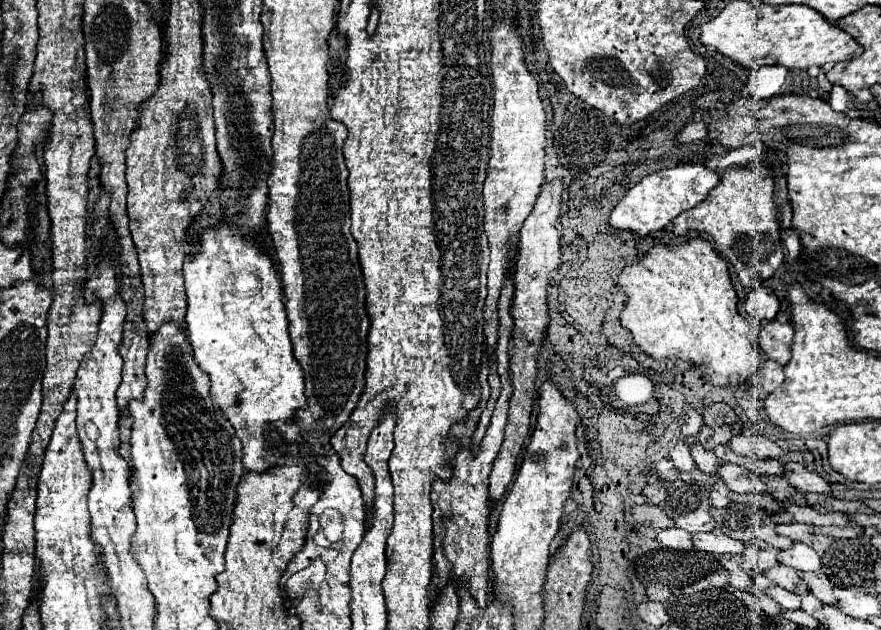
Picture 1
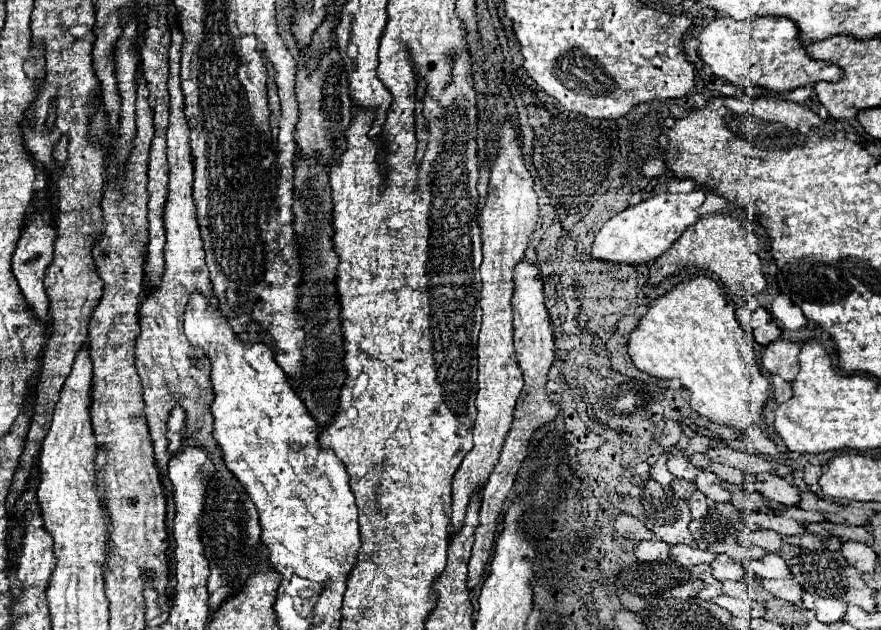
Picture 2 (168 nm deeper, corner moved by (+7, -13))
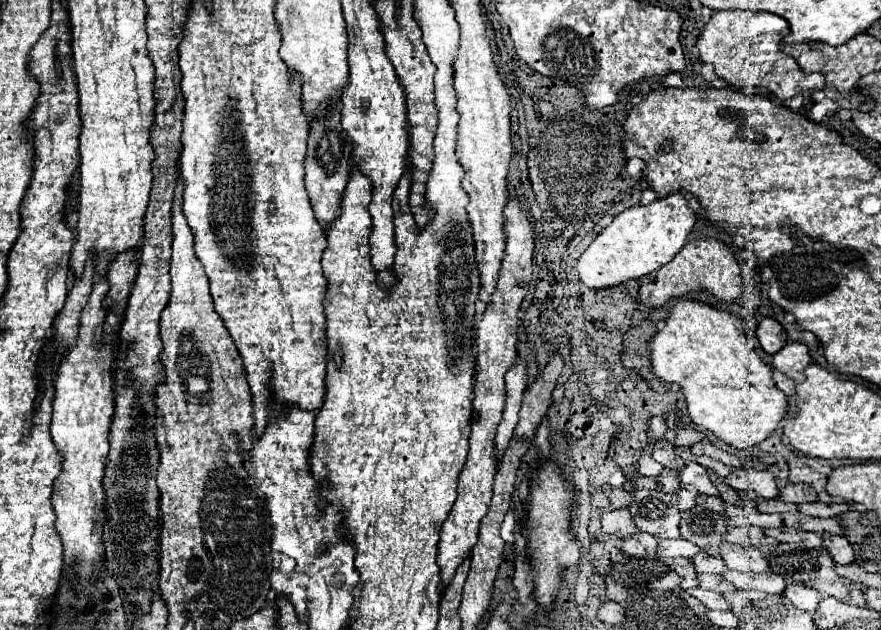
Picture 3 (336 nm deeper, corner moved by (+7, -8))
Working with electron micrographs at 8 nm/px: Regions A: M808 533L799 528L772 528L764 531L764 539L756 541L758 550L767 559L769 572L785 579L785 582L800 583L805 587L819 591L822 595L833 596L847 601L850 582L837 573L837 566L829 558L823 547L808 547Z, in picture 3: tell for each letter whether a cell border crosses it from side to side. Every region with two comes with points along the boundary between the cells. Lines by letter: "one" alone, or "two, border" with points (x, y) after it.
A: one

